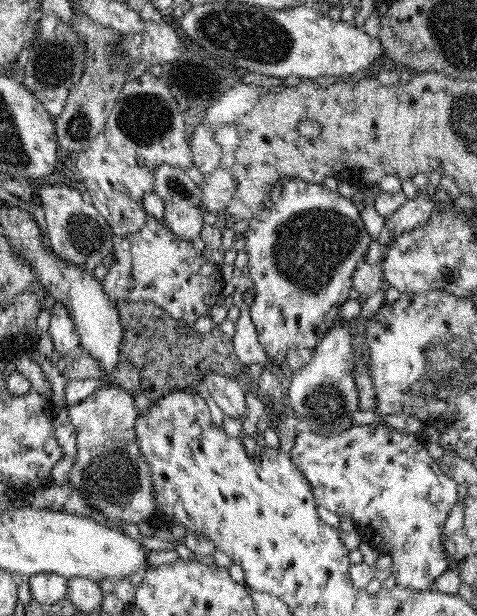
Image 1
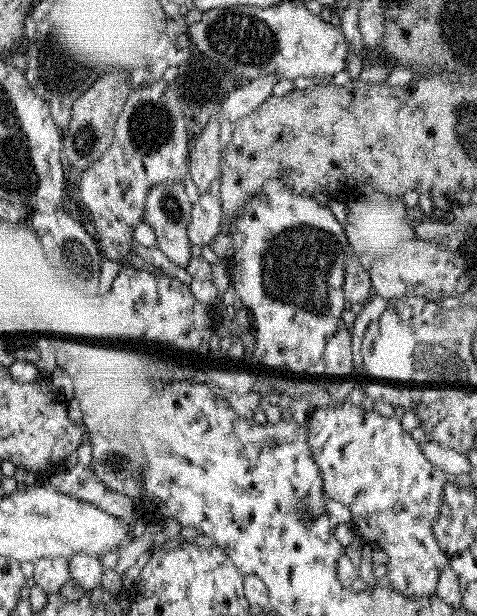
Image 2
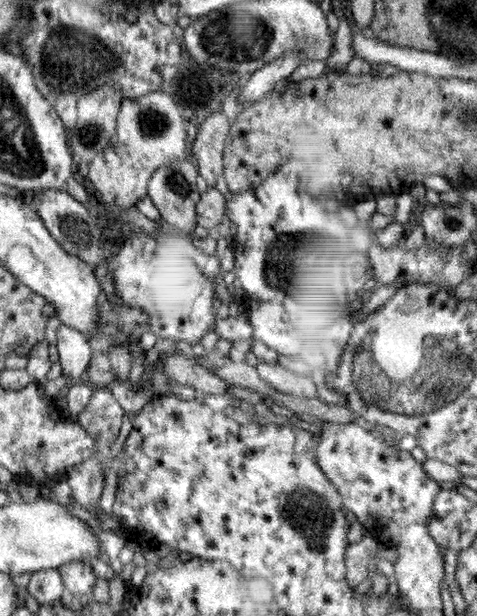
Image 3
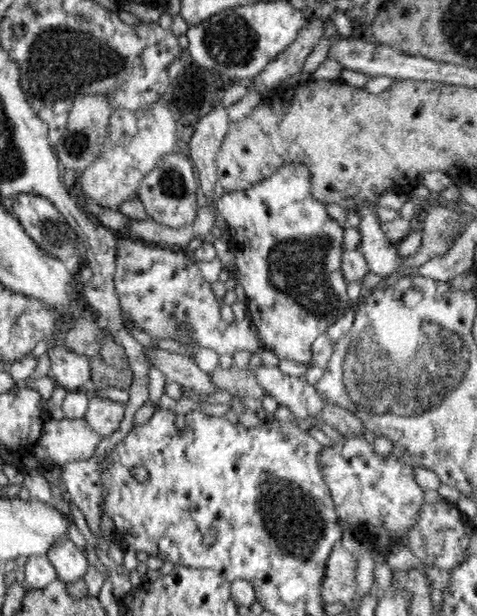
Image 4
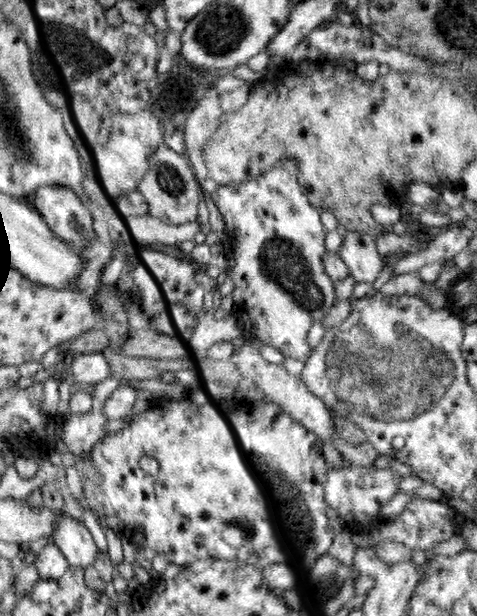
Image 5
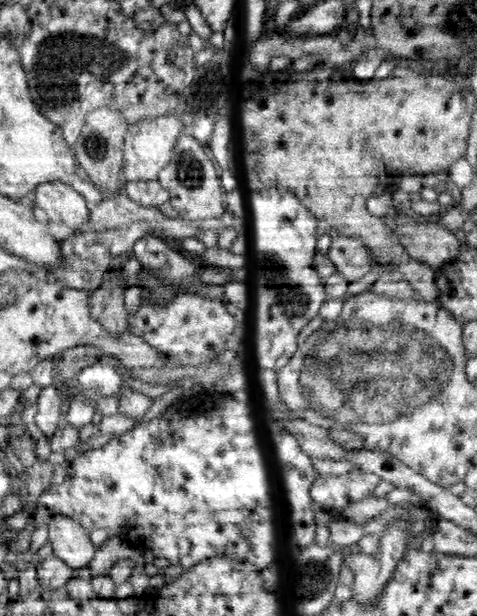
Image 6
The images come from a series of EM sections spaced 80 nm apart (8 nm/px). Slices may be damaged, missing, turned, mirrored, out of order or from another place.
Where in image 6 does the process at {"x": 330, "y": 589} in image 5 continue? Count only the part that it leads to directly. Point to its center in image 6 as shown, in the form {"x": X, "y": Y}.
{"x": 309, "y": 589}

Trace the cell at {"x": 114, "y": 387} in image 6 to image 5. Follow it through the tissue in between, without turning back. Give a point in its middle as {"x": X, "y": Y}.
{"x": 91, "y": 369}

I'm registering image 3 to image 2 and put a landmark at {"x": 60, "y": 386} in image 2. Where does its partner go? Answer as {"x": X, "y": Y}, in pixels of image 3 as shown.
{"x": 56, "y": 395}

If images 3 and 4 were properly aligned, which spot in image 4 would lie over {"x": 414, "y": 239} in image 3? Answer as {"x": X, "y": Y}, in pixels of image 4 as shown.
{"x": 415, "y": 231}

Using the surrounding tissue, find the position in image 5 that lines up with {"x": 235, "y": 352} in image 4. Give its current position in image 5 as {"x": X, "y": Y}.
{"x": 220, "y": 342}

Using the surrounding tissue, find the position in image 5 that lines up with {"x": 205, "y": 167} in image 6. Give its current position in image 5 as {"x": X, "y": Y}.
{"x": 181, "y": 172}

